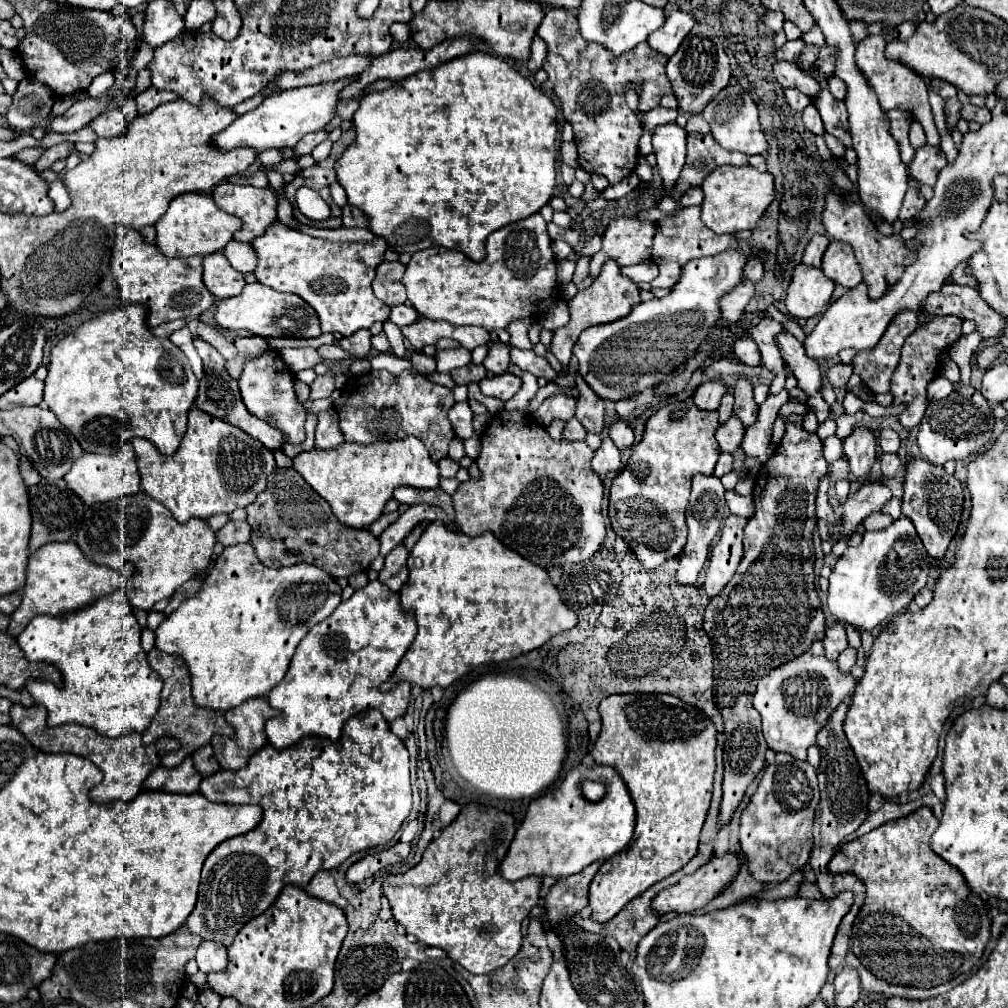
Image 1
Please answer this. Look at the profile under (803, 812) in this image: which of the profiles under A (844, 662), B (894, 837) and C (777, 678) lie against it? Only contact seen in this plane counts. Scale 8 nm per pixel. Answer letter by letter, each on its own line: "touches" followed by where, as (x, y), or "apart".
A: apart
B: apart
C: touches (791, 754)

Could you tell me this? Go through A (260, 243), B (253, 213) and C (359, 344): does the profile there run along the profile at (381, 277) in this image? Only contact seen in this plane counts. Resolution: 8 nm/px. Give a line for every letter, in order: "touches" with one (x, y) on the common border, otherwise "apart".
A: touches (372, 288)
B: apart
C: apart

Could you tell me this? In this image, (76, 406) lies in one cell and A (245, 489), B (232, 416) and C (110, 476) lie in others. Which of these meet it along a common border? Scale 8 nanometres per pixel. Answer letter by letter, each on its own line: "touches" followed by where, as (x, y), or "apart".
A: touches (155, 445)
B: touches (196, 392)
C: touches (107, 453)

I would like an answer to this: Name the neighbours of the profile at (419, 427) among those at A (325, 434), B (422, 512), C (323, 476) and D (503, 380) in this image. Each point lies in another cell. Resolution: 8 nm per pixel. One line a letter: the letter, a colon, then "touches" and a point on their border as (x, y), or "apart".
A: touches (338, 424)
B: apart
C: touches (396, 440)
D: apart

